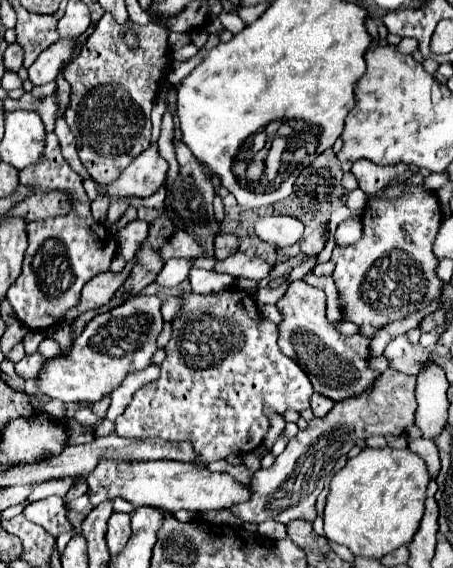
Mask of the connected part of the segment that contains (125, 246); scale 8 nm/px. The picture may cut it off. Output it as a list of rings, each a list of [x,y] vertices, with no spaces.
[[[136,219],[136,221],[128,223],[128,225],[118,233],[118,253],[122,255],[126,261],[129,261],[135,256],[141,243],[147,238],[148,228],[149,224],[146,221]]]

